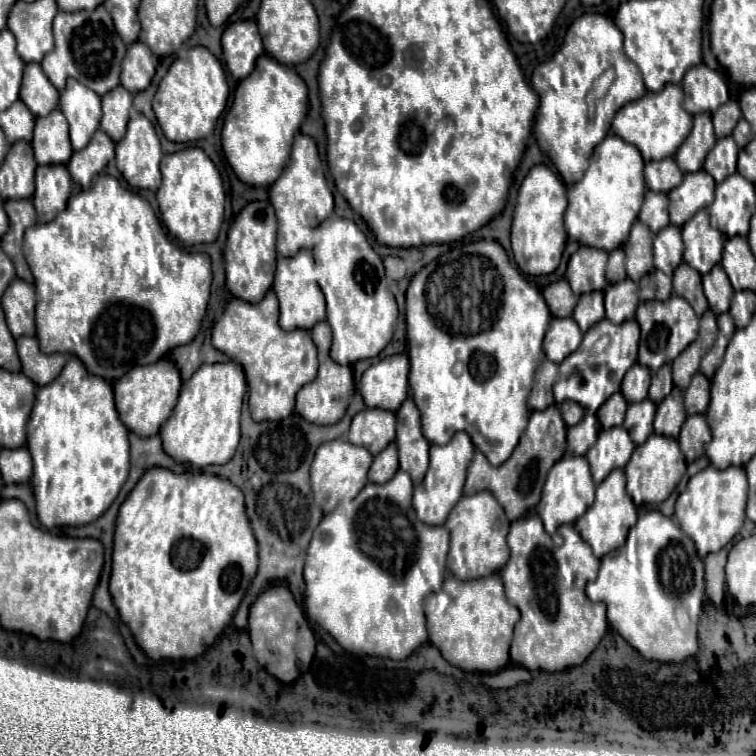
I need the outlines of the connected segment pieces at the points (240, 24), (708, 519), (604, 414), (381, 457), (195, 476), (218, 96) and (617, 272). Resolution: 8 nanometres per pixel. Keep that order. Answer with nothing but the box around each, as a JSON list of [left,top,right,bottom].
[[222,21,264,79],[674,465,748,557],[596,393,628,429],[368,443,398,483],[110,469,258,659],[154,47,230,143],[606,247,626,283]]

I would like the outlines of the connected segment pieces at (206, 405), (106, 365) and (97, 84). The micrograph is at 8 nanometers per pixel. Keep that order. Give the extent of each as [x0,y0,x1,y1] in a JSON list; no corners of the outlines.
[[160,363,246,467],[24,175,212,381],[42,5,126,95]]

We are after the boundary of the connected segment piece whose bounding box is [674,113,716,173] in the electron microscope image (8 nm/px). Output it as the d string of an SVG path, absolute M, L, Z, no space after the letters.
M698 113L694 117L694 127L690 135L684 139L674 159L684 173L700 171L704 157L708 155L708 149L712 149L714 143L716 143L716 135L714 135L710 113Z

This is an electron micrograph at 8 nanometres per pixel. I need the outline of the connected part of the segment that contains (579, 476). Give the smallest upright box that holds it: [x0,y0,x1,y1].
[536,455,596,535]

